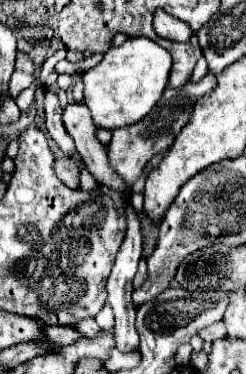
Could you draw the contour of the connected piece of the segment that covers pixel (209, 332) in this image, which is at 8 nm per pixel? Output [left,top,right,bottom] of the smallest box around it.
[197,322,227,342]

